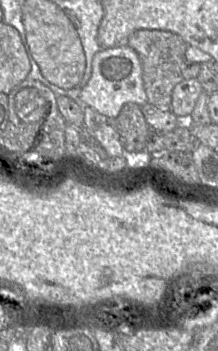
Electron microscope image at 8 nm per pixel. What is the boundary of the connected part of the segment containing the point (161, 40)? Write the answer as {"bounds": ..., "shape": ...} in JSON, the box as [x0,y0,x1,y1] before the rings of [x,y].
{"bounds":[126,30,189,110],"shape":[[[137,30],[128,37],[126,45],[137,53],[141,62],[147,103],[163,110],[171,110],[172,91],[184,80],[182,65],[189,45],[177,34],[160,30]]]}

